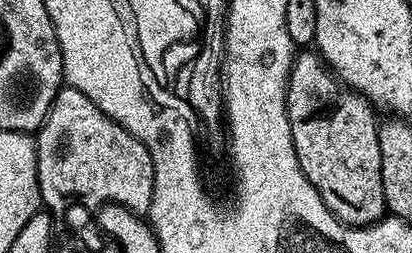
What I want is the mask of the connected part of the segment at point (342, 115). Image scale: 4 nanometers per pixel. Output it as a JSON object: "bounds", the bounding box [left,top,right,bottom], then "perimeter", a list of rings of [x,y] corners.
{"bounds":[283,48,387,226],"perimeter":[[[305,48],[300,51],[293,59],[293,66],[289,69],[289,86],[285,89],[283,95],[286,106],[289,108],[289,123],[291,124],[291,140],[295,148],[295,156],[299,160],[299,168],[303,172],[303,176],[307,176],[307,180],[311,180],[311,184],[315,188],[315,192],[319,192],[319,196],[323,200],[323,204],[327,204],[327,208],[341,222],[347,226],[371,226],[374,222],[380,222],[386,217],[387,209],[385,206],[383,194],[383,181],[380,176],[380,152],[379,152],[379,136],[377,135],[379,118],[376,118],[375,107],[369,99],[357,93],[356,90],[349,89],[344,85],[340,78],[326,66],[321,59],[321,55],[312,49]]]}

